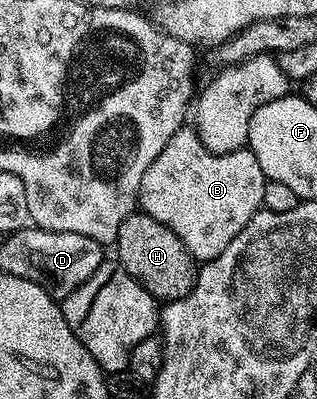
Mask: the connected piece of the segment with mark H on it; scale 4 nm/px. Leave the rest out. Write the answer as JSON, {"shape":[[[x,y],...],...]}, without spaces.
{"shape":[[[142,211],[131,212],[118,226],[114,241],[115,259],[158,302],[182,298],[196,284],[198,261],[182,246],[182,238],[174,234],[158,218]]]}

